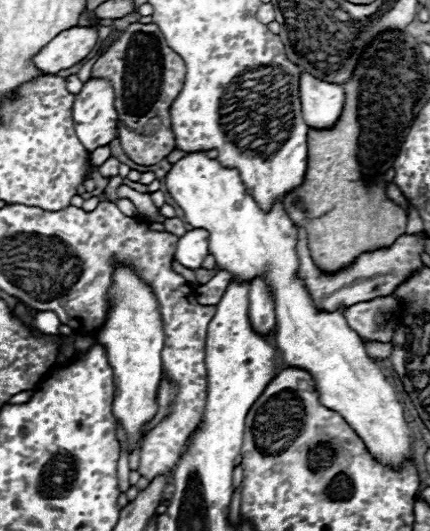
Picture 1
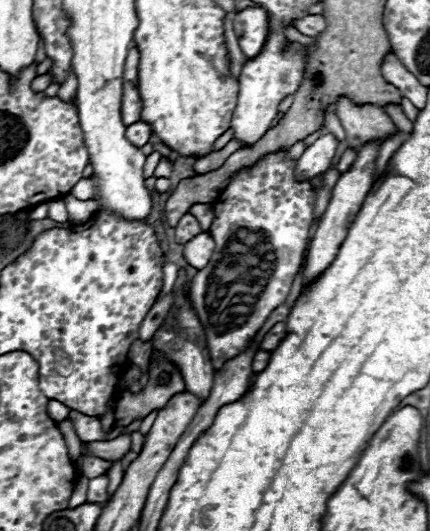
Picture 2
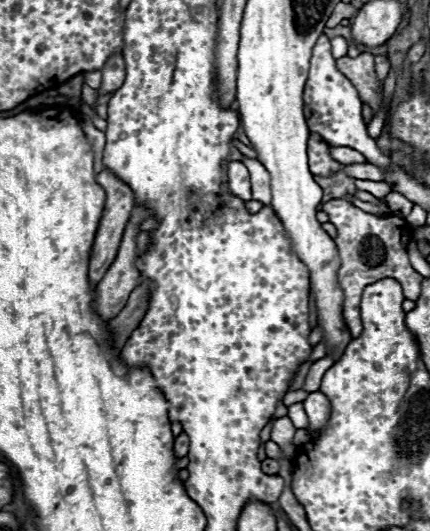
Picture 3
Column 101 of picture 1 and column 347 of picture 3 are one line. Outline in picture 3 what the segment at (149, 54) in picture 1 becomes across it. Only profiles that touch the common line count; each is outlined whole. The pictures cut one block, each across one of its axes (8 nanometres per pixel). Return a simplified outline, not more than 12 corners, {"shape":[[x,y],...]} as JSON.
{"shape":[[344,56],[336,66],[354,84],[362,102],[378,112],[382,94],[374,56]]}

